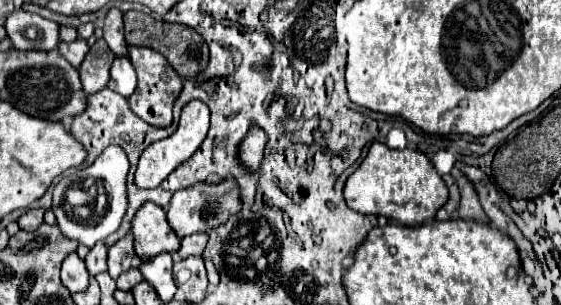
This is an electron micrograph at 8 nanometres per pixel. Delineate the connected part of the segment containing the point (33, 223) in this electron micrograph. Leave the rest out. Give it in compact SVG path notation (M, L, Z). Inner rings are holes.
M29 209L27 213L23 213L17 219L17 223L19 223L19 227L23 231L33 231L33 229L37 229L43 223L43 213L45 213L43 209Z

